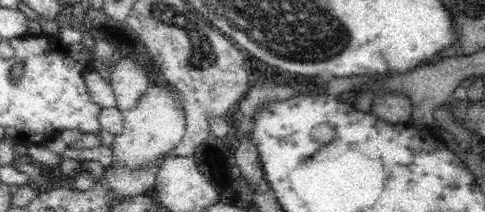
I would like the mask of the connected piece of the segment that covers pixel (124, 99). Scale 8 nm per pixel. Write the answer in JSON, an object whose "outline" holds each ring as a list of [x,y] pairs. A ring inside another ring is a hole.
{"outline":[[[131,56],[118,60],[117,67],[111,73],[110,84],[117,100],[117,109],[122,113],[129,107],[135,107],[137,99],[144,94],[150,77],[145,69]]]}

